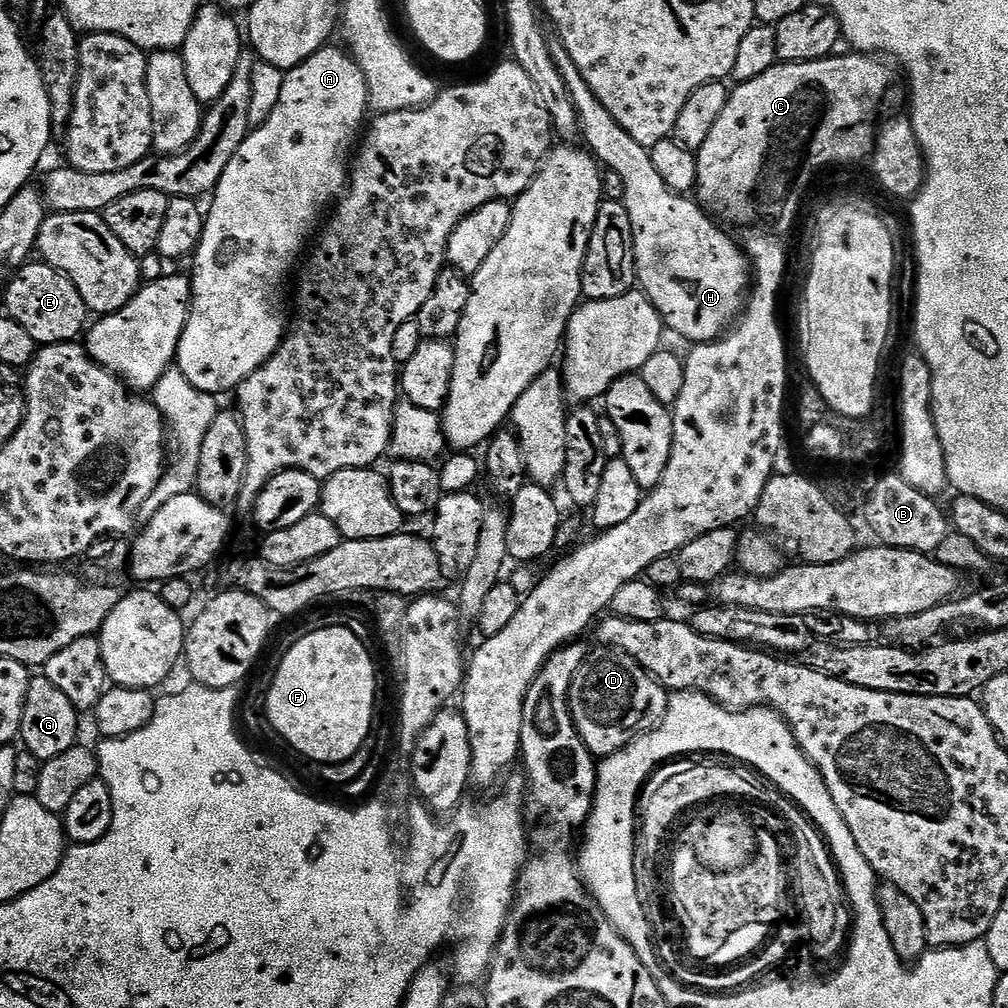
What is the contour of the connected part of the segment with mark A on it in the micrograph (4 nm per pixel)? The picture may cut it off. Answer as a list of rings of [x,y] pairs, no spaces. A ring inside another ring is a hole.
[[[332,47],[321,48],[309,60],[302,62],[297,68],[291,69],[284,76],[284,85],[282,86],[282,94],[278,98],[278,106],[274,106],[274,110],[264,119],[263,124],[253,127],[249,131],[248,137],[242,142],[242,146],[238,146],[234,158],[230,158],[230,166],[226,166],[222,178],[216,183],[214,195],[211,197],[211,200],[213,199],[212,205],[207,205],[202,238],[194,253],[196,265],[193,266],[192,272],[190,271],[192,302],[188,310],[188,321],[182,330],[182,338],[174,361],[175,367],[180,368],[182,374],[186,374],[186,382],[190,382],[190,386],[194,386],[199,392],[221,394],[220,392],[229,391],[228,393],[231,393],[240,387],[243,380],[250,378],[250,374],[254,374],[254,370],[263,366],[278,350],[281,340],[286,335],[286,316],[284,320],[284,312],[280,309],[280,291],[284,288],[284,279],[287,278],[288,271],[292,267],[294,267],[293,269],[297,267],[296,259],[299,258],[300,251],[303,250],[304,243],[308,240],[308,235],[312,231],[314,231],[313,233],[317,231],[318,225],[321,223],[320,215],[324,211],[326,211],[325,213],[329,211],[330,205],[343,193],[346,187],[346,165],[350,160],[348,143],[355,138],[356,131],[358,131],[358,136],[362,125],[365,123],[364,111],[368,112],[370,107],[366,78],[363,77],[362,70],[359,69],[359,66],[347,51],[341,50],[339,52],[338,49]]]

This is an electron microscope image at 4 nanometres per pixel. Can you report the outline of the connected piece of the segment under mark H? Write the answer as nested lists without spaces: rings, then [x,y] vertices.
[[[553,43],[550,49],[574,104],[587,151],[607,171],[622,178],[622,203],[626,214],[630,214],[639,291],[658,310],[669,333],[677,332],[682,339],[692,340],[693,345],[717,340],[733,323],[746,300],[750,261],[745,249],[716,228],[717,221],[695,199],[668,189],[662,178],[658,178],[658,170],[654,170],[651,151],[634,142],[610,118],[610,112],[594,98],[582,74],[578,74],[563,44]]]

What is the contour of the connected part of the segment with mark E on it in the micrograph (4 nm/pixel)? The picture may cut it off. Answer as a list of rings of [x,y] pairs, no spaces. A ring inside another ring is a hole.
[[[25,263],[15,269],[16,277],[9,282],[8,289],[4,292],[4,304],[8,307],[5,308],[6,314],[14,322],[18,322],[18,326],[24,327],[37,345],[67,344],[75,341],[79,337],[76,335],[85,331],[90,320],[86,302],[82,302],[82,294],[78,294],[70,278],[66,278],[49,264],[32,263]]]

